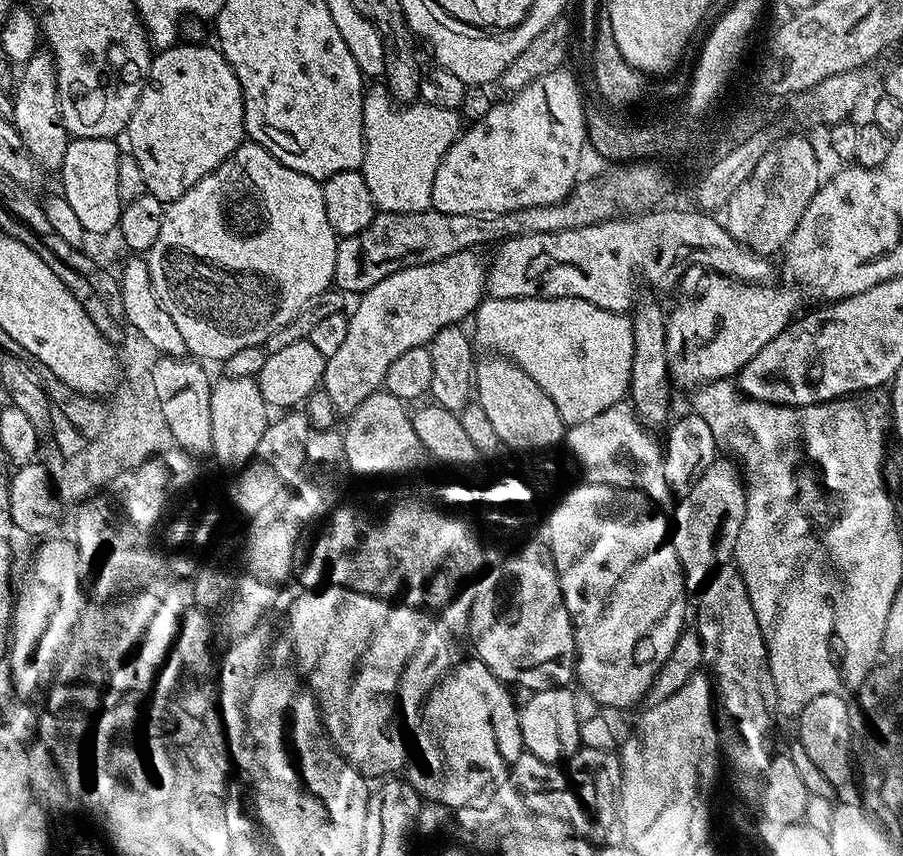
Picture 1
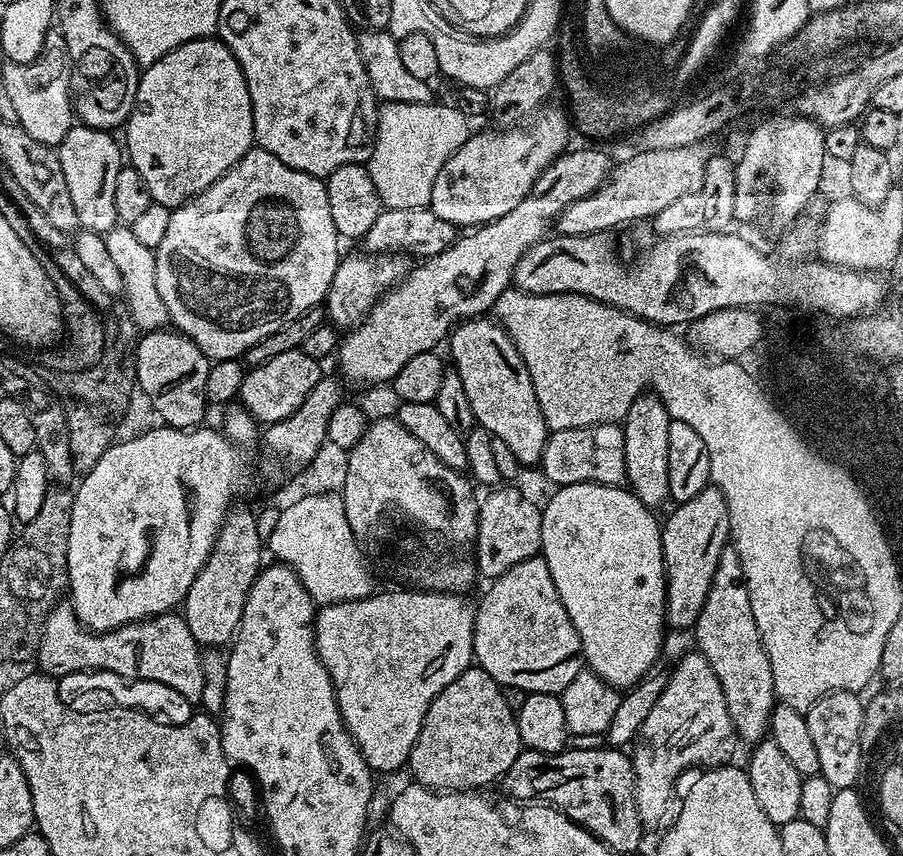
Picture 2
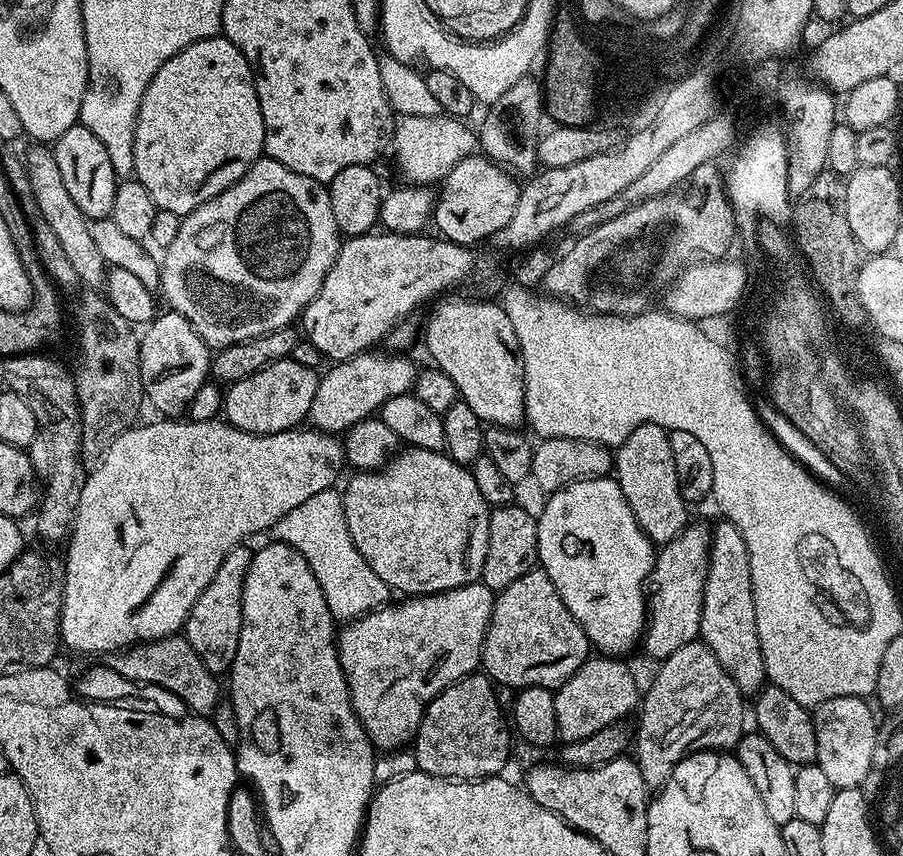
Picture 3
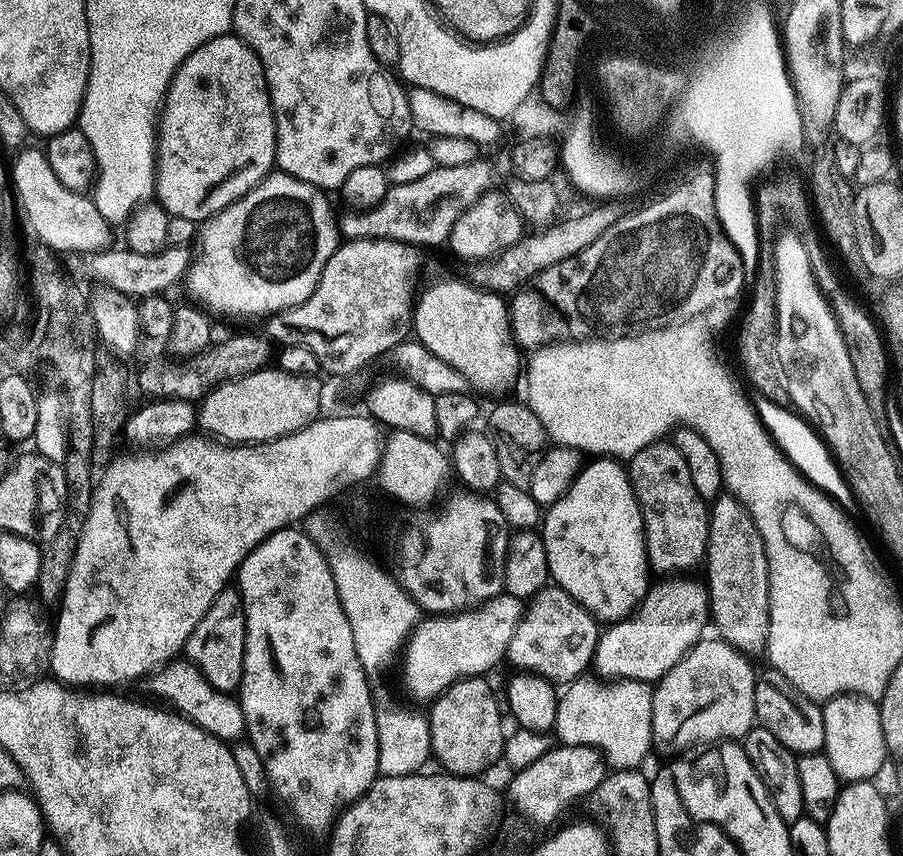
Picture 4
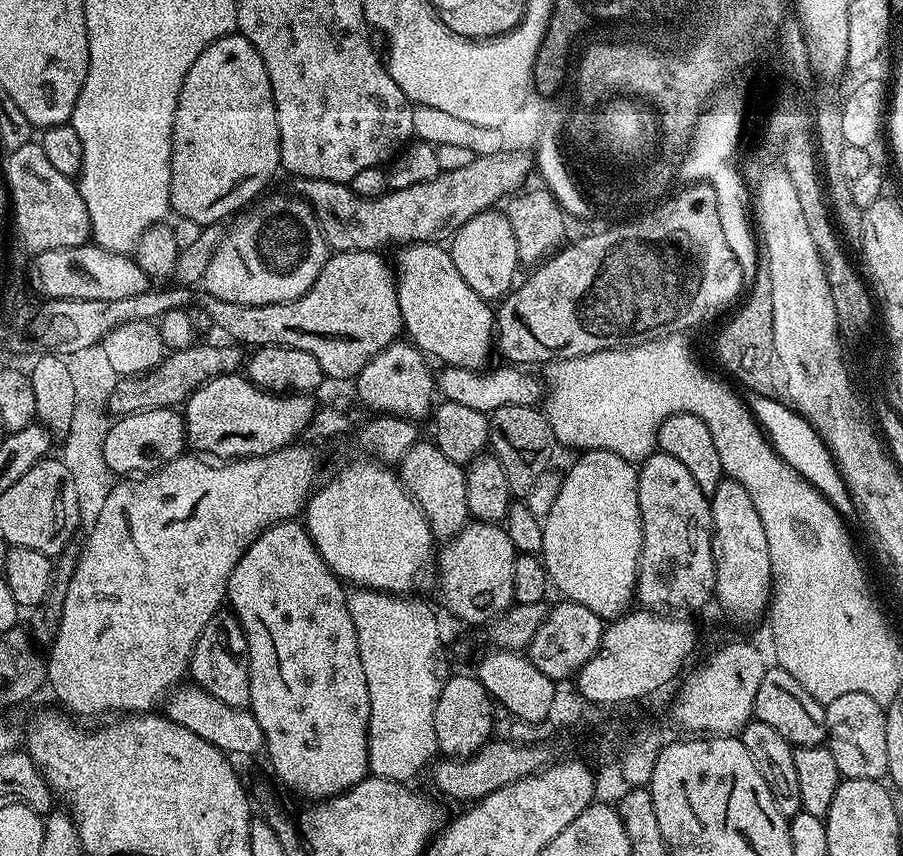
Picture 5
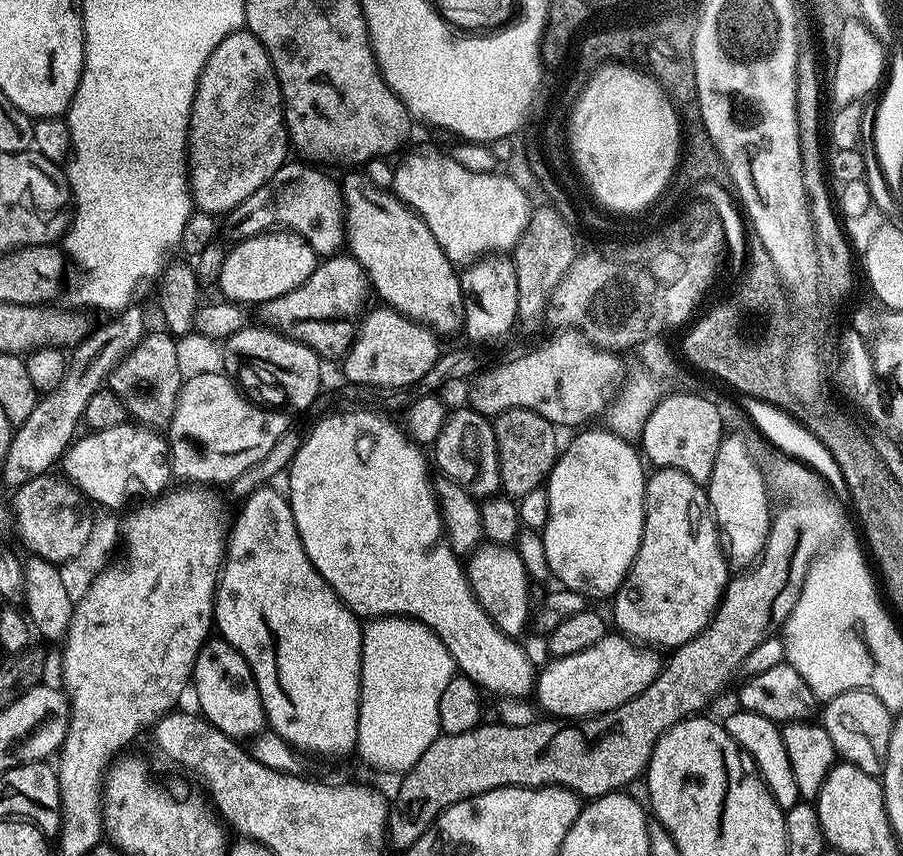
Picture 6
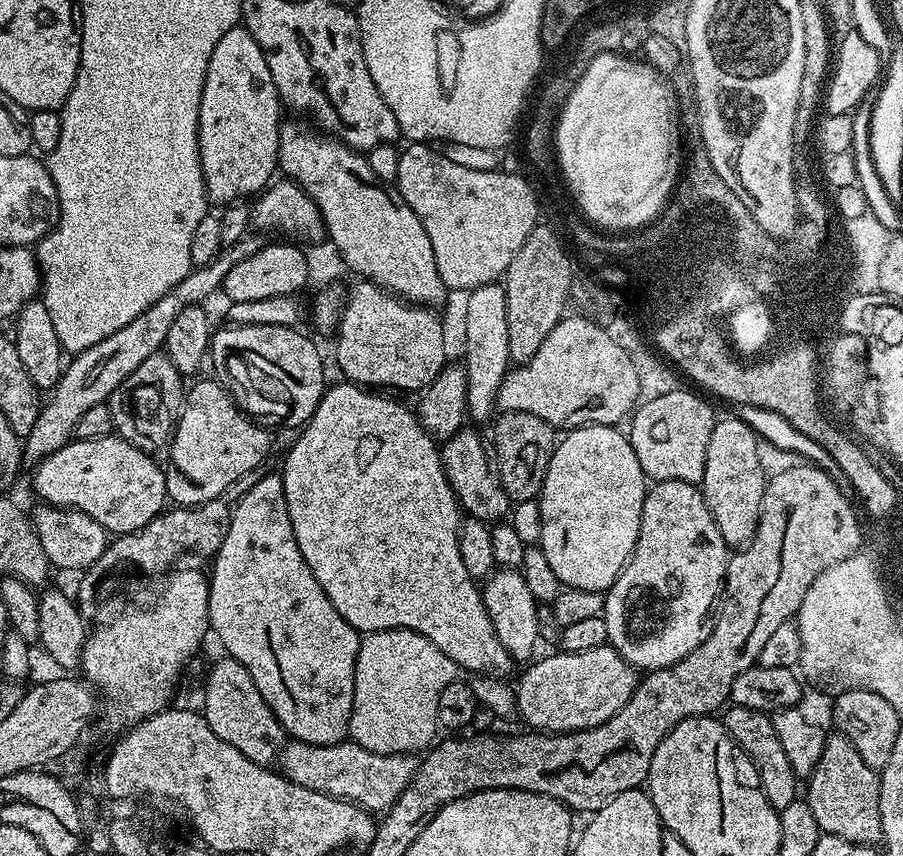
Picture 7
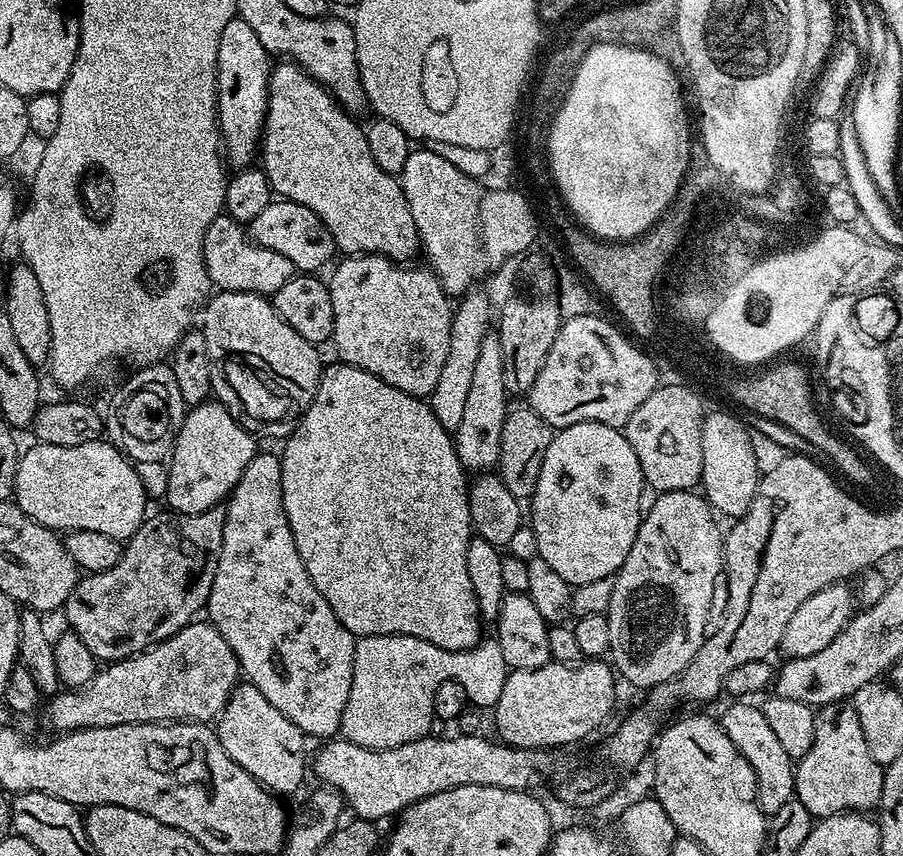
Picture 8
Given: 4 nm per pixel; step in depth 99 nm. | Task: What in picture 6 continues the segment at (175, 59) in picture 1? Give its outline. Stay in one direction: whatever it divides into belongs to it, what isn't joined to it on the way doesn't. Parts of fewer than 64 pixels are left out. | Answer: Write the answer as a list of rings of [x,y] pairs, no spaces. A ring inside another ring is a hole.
[[[247,30],[230,33],[225,40],[218,42],[218,46],[210,54],[206,66],[196,83],[196,93],[193,96],[192,112],[188,118],[188,146],[186,149],[186,163],[188,166],[188,191],[191,193],[193,205],[199,211],[207,214],[228,214],[243,202],[264,183],[266,183],[282,167],[290,156],[288,131],[284,128],[284,99],[280,97],[280,83],[276,81],[276,71],[272,69],[270,58],[266,50],[254,38],[254,34]]]

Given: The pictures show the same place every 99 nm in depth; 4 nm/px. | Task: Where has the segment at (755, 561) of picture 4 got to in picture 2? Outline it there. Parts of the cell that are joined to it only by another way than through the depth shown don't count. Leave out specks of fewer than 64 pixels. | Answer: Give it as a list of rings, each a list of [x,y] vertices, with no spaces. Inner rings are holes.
[[[731,546],[724,548],[722,558],[718,558],[718,570],[714,570],[714,582],[710,586],[710,594],[706,594],[702,614],[696,620],[694,635],[695,647],[706,658],[706,662],[710,662],[722,686],[722,694],[726,694],[726,710],[730,710],[737,737],[741,741],[752,740],[751,742],[765,739],[768,720],[778,703],[774,690],[774,674],[770,670],[770,658],[760,641],[760,631],[754,622],[754,610],[750,610],[750,594],[744,585],[744,563],[742,558],[738,558],[736,549]]]

